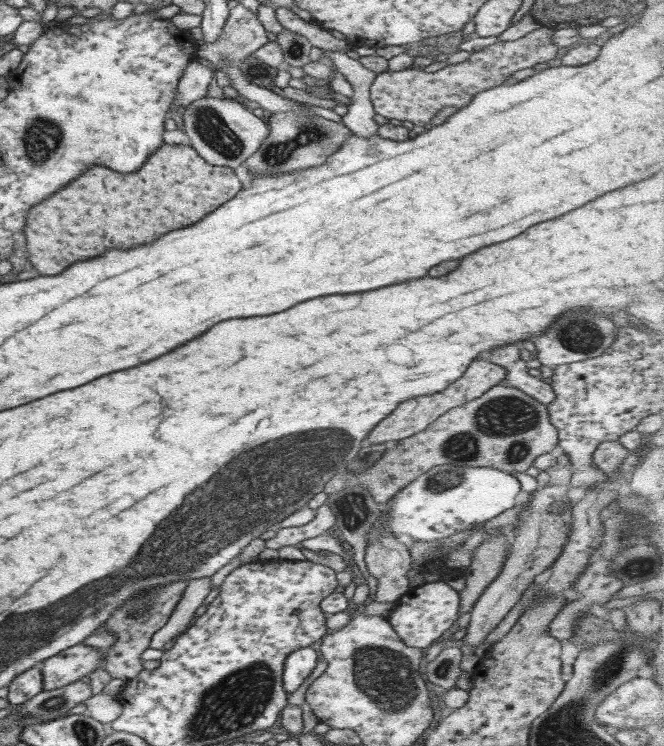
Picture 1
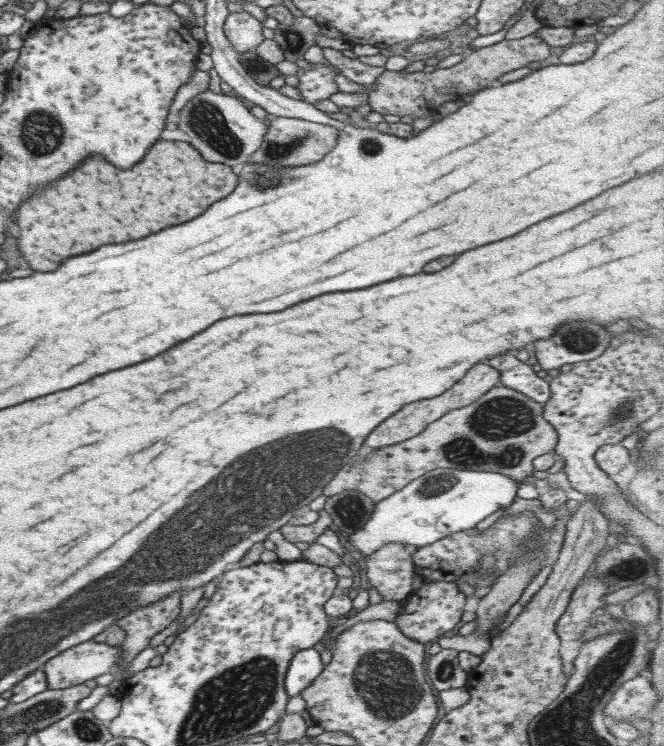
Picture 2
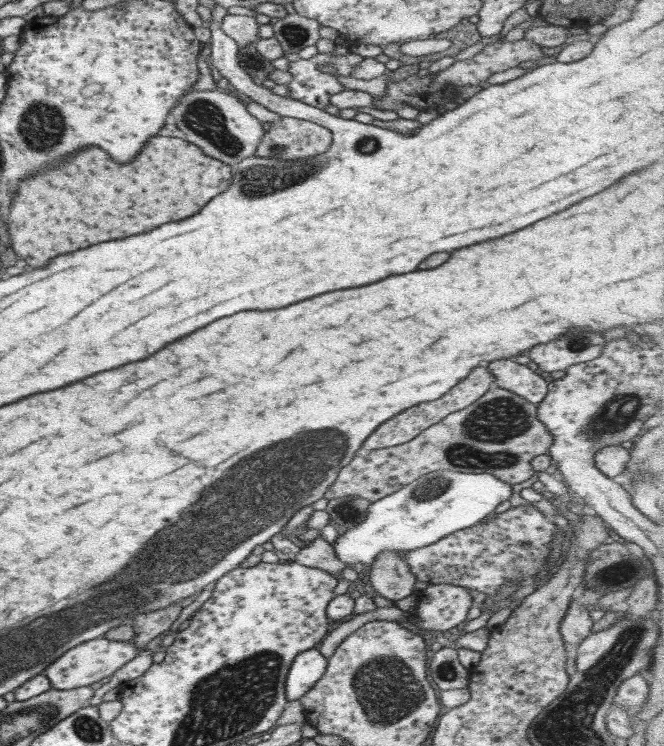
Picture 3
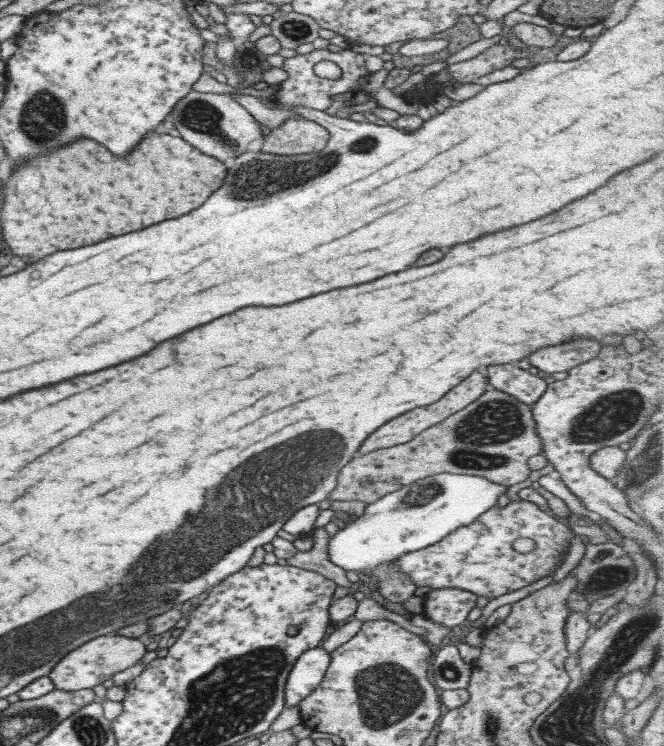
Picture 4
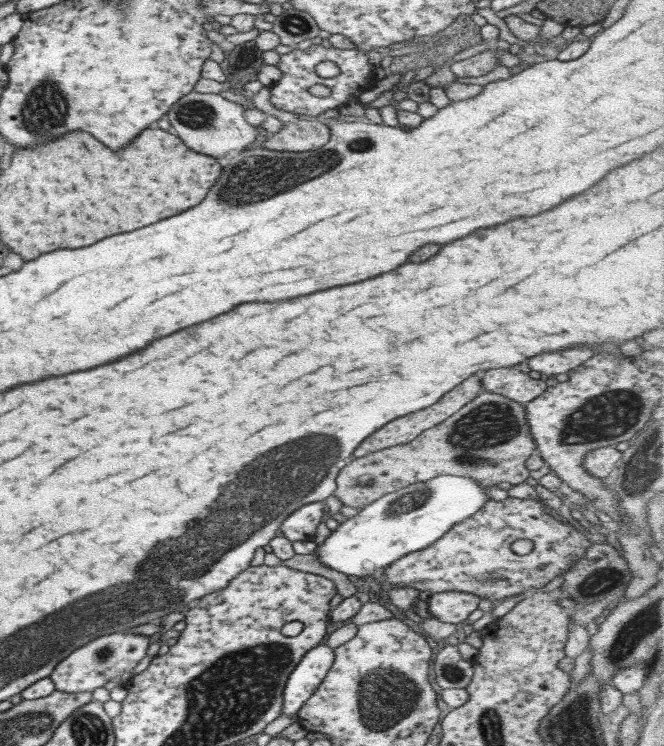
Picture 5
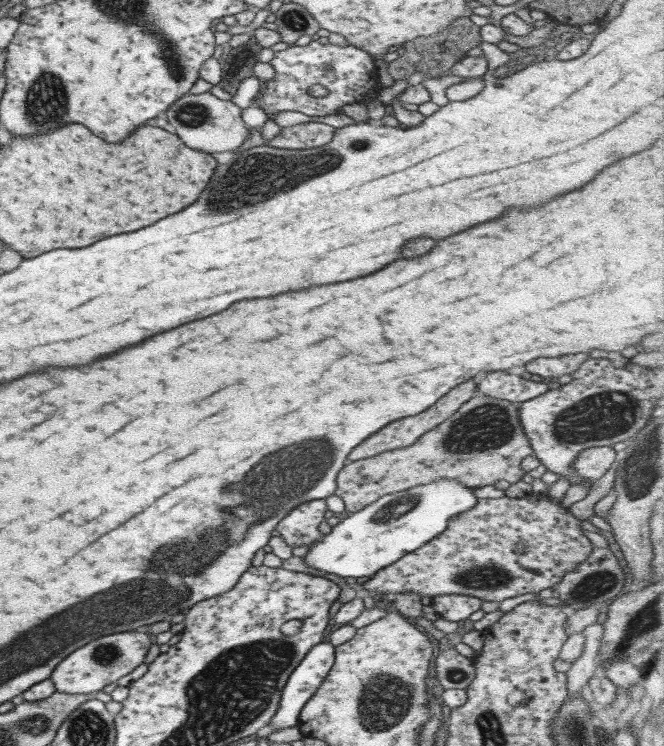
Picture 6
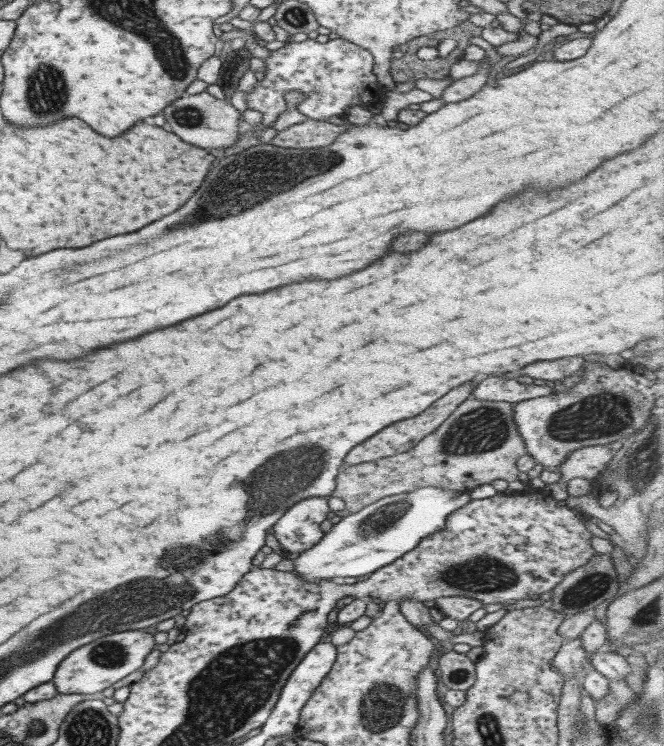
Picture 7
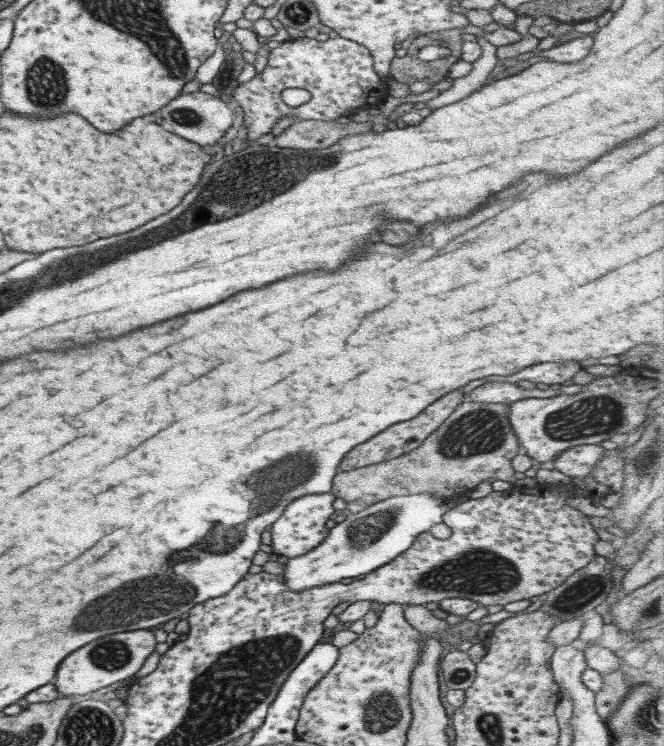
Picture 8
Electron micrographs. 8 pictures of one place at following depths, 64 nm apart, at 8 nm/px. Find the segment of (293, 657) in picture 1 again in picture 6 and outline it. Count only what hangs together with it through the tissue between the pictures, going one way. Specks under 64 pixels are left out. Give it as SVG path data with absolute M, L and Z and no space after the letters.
M330 643L312 646L291 671L282 688L277 710L268 722L274 730L295 726L303 705L322 684L334 661L334 647Z

